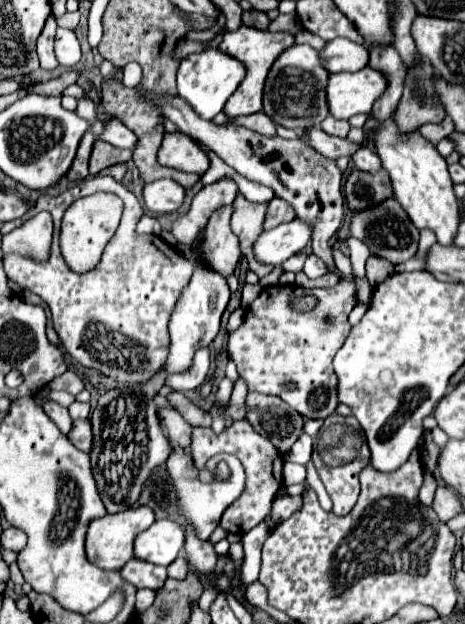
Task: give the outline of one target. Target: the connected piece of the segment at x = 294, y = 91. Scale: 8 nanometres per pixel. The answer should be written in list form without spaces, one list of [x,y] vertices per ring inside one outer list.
[[[299,43],[291,45],[277,57],[273,67],[269,69],[265,81],[265,93],[263,93],[265,115],[269,115],[275,123],[289,129],[321,125],[321,121],[327,117],[327,97],[323,93],[323,87],[327,85],[327,77],[329,73],[323,71],[317,49]]]

